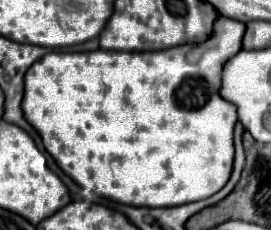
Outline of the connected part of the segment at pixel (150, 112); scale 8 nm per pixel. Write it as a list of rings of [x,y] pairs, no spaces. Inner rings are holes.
[[[217,17],[215,31],[203,43],[185,43],[185,45],[177,45],[177,47],[169,47],[161,51],[103,51],[103,49],[97,49],[97,51],[85,51],[85,53],[55,53],[55,51],[47,53],[25,75],[25,97],[23,97],[25,119],[37,129],[37,133],[43,139],[45,149],[53,155],[57,165],[83,189],[89,189],[111,201],[135,205],[135,207],[177,207],[177,205],[201,201],[221,191],[233,171],[233,157],[235,157],[233,129],[237,123],[237,107],[225,101],[219,95],[219,89],[221,89],[223,65],[225,61],[229,61],[229,57],[241,51],[243,33],[245,33],[245,23],[229,19],[229,17]]]

